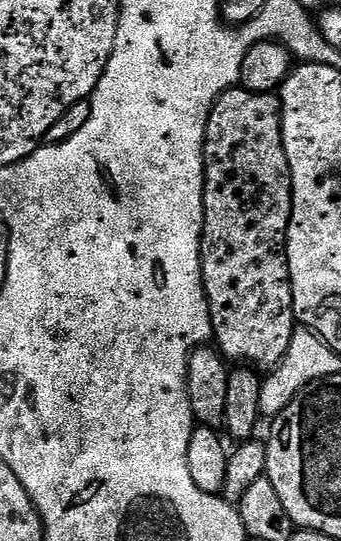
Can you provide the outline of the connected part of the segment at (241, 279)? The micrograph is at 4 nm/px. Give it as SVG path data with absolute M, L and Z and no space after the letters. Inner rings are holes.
M238 84L231 90L225 90L215 100L215 104L209 113L207 120L207 128L205 129L205 223L203 224L203 232L201 233L201 279L203 280L203 288L207 296L207 304L211 312L211 324L213 325L213 338L215 345L222 355L230 363L248 364L250 367L256 368L261 372L273 370L281 361L287 352L287 348L291 344L291 336L295 329L295 319L293 317L293 285L291 284L291 276L289 275L289 257L285 251L285 241L289 235L289 221L291 220L291 212L293 211L293 177L291 176L291 168L287 164L287 152L283 148L283 128L281 127L281 99L273 92L255 92L247 90L244 86Z

